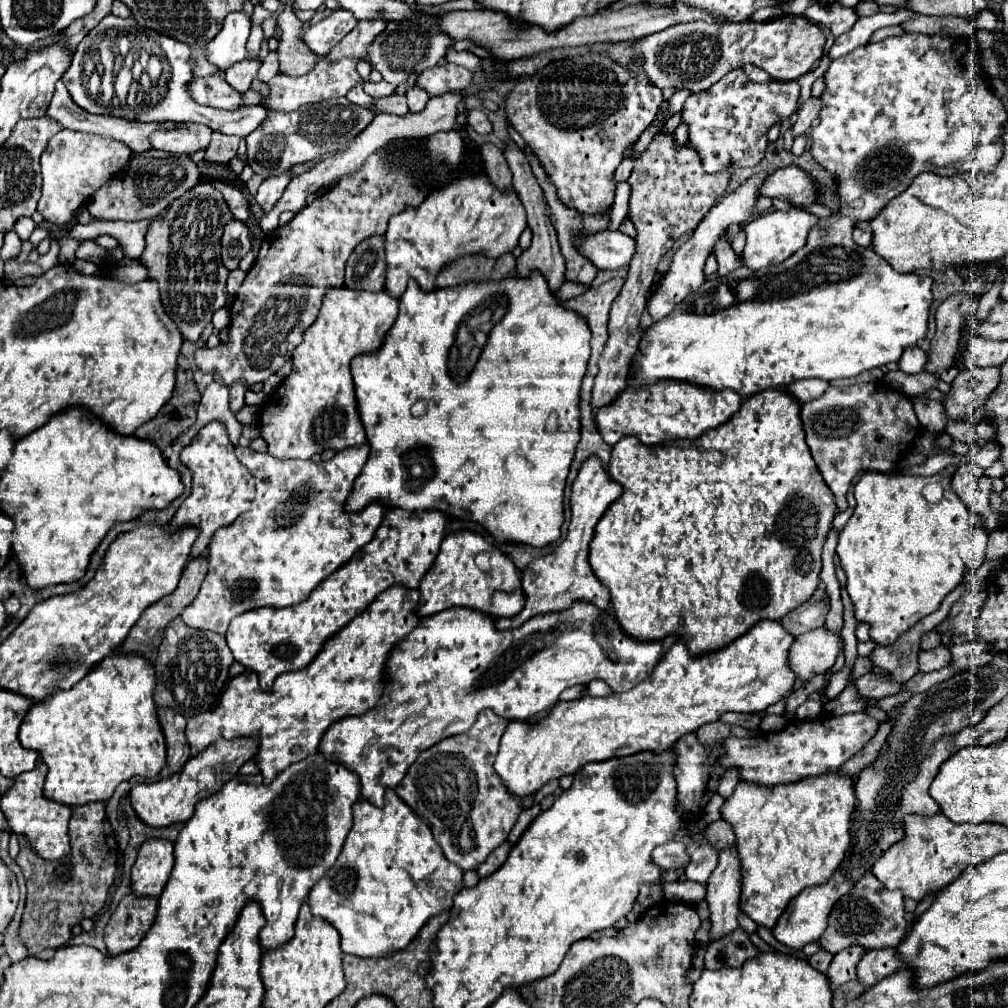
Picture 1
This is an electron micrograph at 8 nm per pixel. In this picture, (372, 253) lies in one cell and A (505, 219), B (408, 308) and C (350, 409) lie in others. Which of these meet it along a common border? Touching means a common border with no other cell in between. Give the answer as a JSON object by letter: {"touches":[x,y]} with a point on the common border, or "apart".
{"A":{"touches":[384,261]},"B":"apart","C":{"touches":[362,289]}}

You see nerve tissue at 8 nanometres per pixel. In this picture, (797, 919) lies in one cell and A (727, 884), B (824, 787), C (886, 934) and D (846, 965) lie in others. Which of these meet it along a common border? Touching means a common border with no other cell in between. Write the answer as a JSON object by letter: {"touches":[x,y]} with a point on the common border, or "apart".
{"A":"apart","B":{"touches":[803,889]},"C":{"touches":[831,909]},"D":"apart"}

